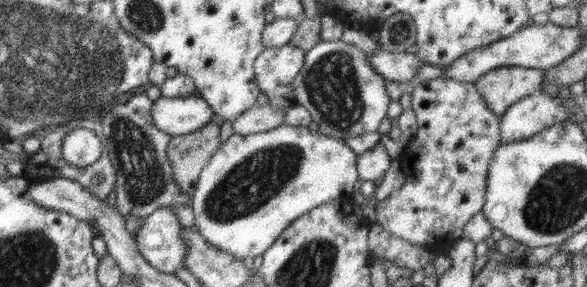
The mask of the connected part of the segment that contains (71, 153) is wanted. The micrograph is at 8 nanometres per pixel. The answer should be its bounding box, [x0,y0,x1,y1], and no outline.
[62,128,104,167]

